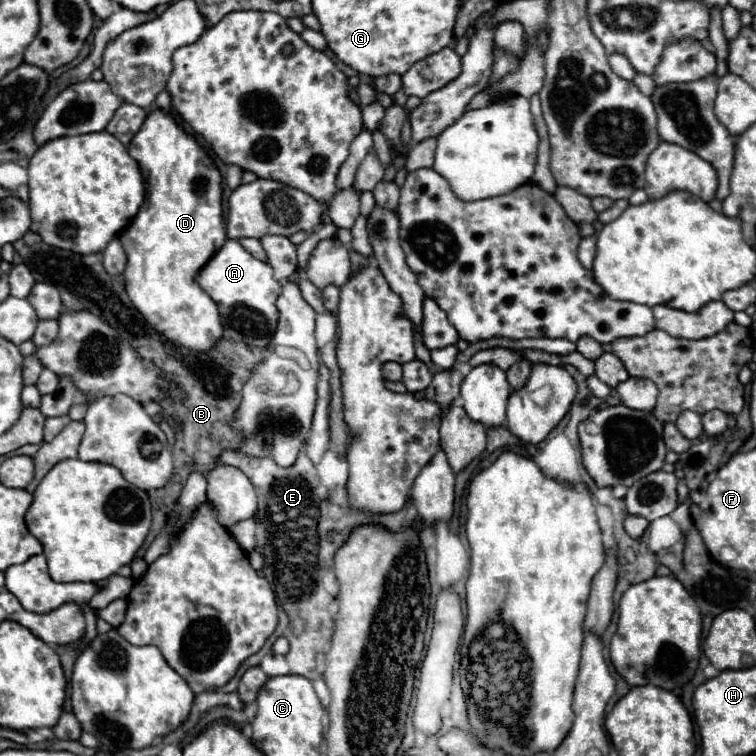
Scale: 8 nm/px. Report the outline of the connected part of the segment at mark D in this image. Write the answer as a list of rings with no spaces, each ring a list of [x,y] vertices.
[[[154,109],[140,131],[132,137],[128,153],[140,169],[144,169],[144,179],[148,187],[148,203],[144,202],[132,223],[118,235],[126,255],[128,265],[124,271],[126,291],[132,305],[142,313],[142,317],[160,333],[168,343],[180,343],[188,351],[208,351],[214,347],[224,333],[220,323],[220,313],[216,303],[200,289],[196,275],[200,267],[218,251],[218,241],[226,241],[226,229],[222,223],[222,177],[212,159],[202,151],[198,141],[190,137],[168,113]]]

